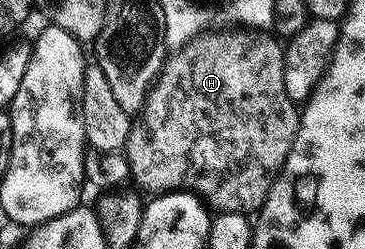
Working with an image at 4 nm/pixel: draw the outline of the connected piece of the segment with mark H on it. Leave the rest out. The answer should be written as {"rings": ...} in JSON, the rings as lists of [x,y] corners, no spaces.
{"rings":[[[228,30],[228,38],[216,38],[216,54],[210,50],[204,54],[204,62],[200,62],[198,54],[180,54],[175,51],[171,55],[171,60],[162,68],[162,73],[158,76],[155,84],[149,85],[145,93],[146,105],[142,108],[139,116],[133,117],[130,133],[126,138],[124,155],[127,165],[130,167],[132,180],[139,184],[144,191],[149,194],[165,194],[167,192],[177,192],[179,190],[189,190],[197,194],[211,209],[219,213],[241,212],[243,214],[254,214],[261,209],[266,196],[270,192],[271,186],[278,178],[278,173],[286,164],[286,159],[290,153],[290,147],[294,144],[294,139],[298,133],[298,121],[300,119],[299,105],[290,97],[288,90],[284,86],[284,48],[277,35],[266,30]]]}

